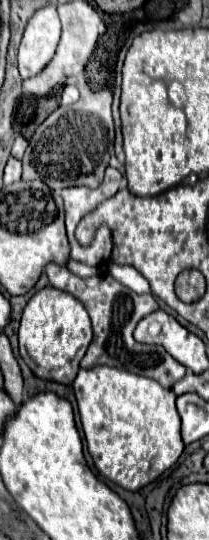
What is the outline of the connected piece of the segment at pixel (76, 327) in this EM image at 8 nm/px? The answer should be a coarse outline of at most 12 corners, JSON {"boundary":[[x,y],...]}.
{"boundary":[[45,286],[27,302],[19,354],[37,378],[71,384],[91,320]]}

